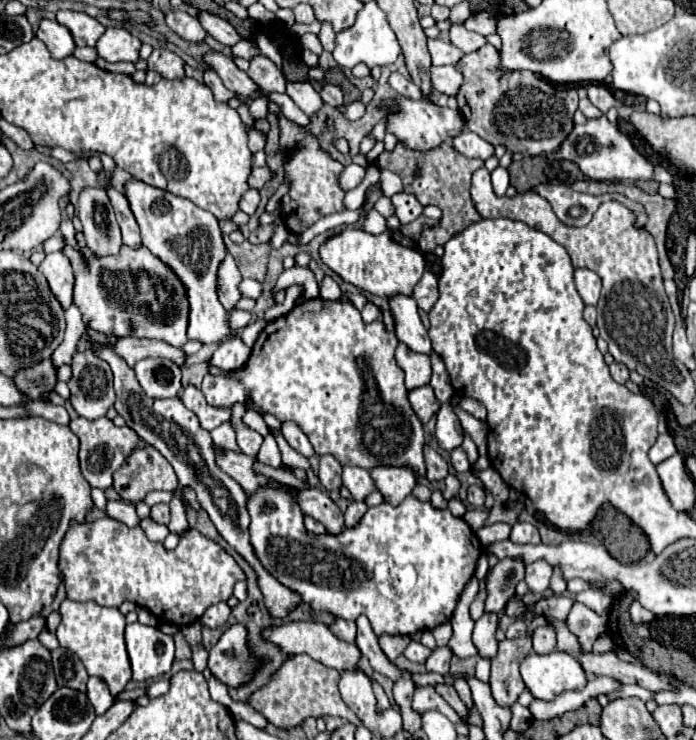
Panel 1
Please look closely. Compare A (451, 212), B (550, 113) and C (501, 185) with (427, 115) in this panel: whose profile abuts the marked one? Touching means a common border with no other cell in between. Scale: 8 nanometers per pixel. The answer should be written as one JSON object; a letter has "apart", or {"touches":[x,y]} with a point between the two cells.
{"A":{"touches":[425,149]},"B":{"touches":[462,117]},"C":"apart"}

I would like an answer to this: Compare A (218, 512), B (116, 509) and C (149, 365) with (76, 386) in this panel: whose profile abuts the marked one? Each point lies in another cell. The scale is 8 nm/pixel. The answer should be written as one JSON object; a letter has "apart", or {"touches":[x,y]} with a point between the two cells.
{"A":{"touches":[109,370]},"B":"apart","C":"apart"}

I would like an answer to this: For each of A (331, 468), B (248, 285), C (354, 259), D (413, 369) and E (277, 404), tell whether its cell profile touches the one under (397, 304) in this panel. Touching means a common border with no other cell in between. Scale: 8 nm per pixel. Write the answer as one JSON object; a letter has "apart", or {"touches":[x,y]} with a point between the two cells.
{"A":"apart","B":"apart","C":{"touches":[400,293]},"D":{"touches":[413,349]},"E":{"touches":[396,336]}}

